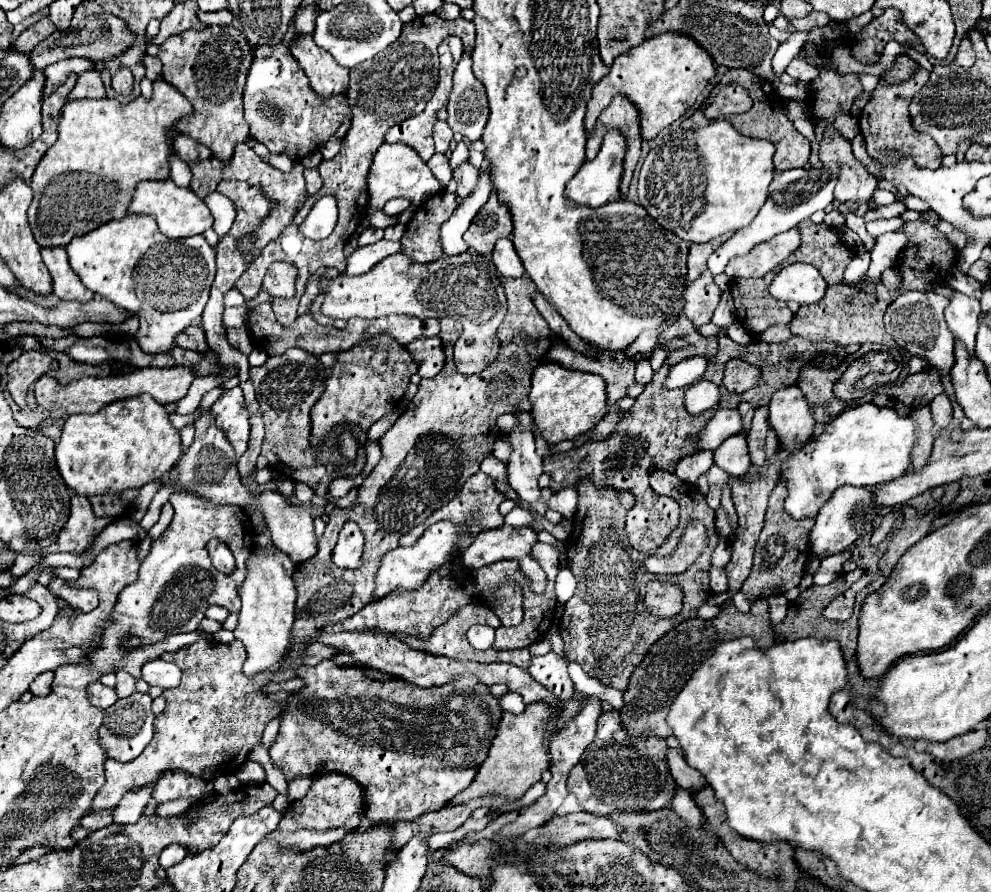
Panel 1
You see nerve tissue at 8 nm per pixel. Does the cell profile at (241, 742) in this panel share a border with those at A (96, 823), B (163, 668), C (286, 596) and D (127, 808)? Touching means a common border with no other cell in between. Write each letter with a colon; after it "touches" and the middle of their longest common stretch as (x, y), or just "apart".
A: touches (101, 810)
B: touches (177, 667)
C: touches (244, 661)
D: touches (129, 790)

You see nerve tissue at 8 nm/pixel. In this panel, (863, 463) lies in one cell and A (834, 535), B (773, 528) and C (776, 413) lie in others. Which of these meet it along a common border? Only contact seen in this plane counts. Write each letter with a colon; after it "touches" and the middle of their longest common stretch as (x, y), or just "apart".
A: touches (840, 487)
B: touches (784, 504)
C: touches (802, 444)

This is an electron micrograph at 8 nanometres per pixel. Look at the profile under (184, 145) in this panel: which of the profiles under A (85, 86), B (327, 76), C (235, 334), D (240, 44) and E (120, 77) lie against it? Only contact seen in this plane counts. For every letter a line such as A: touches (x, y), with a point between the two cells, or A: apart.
A: apart
B: apart
C: apart
D: touches (196, 141)
E: apart

